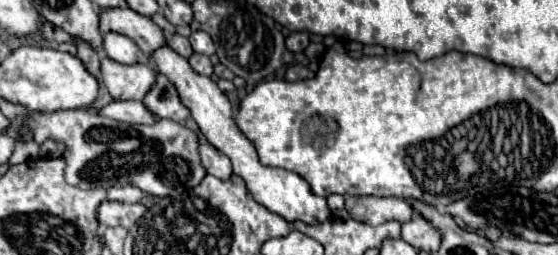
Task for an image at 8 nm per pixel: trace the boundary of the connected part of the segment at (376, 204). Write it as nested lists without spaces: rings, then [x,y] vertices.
[[[345,195],[345,209],[355,221],[363,221],[367,225],[381,225],[385,221],[399,221],[405,223],[413,217],[415,209],[407,199],[401,197],[357,197]]]

